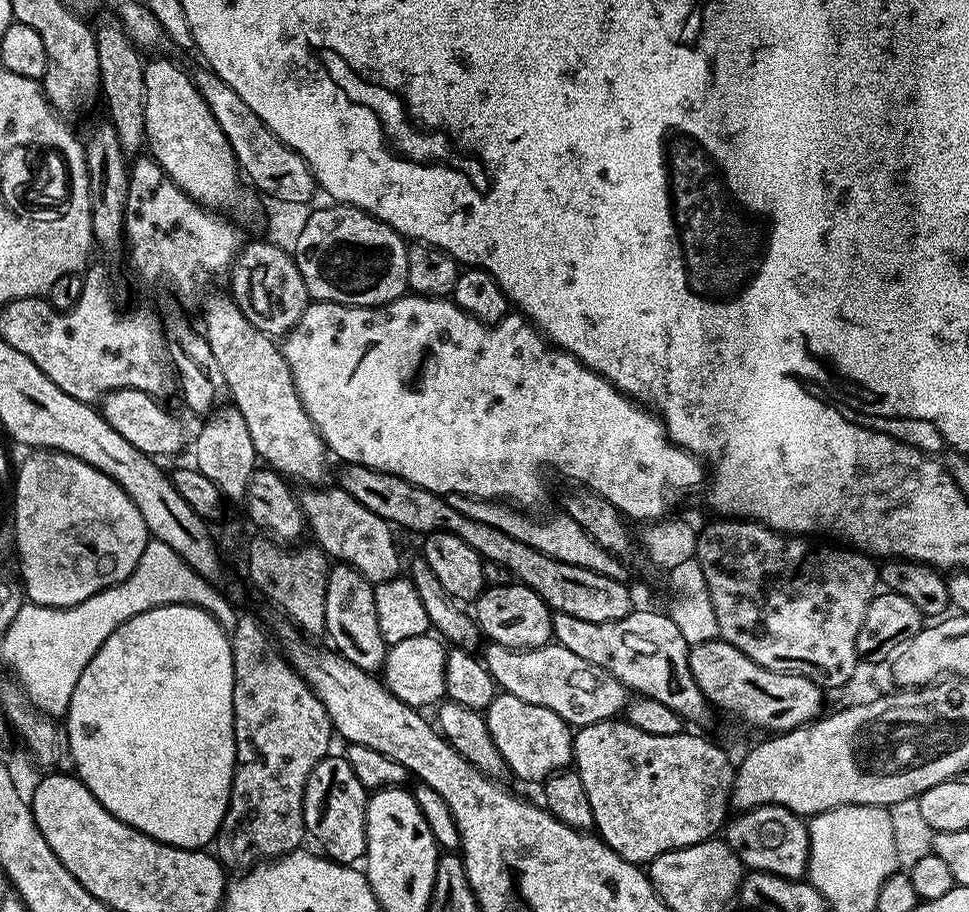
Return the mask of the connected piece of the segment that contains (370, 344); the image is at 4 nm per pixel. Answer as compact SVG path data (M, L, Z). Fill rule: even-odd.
M405 294L378 308L352 308L349 304L321 300L309 303L308 309L296 319L292 329L283 337L282 351L290 366L294 386L302 398L302 406L306 414L310 414L314 426L335 459L337 456L344 464L361 464L398 474L414 482L414 486L422 486L431 492L458 493L491 502L499 501L499 496L509 496L522 507L528 508L543 498L544 471L553 468L554 471L569 476L577 485L602 494L602 498L606 498L606 502L623 512L629 521L655 522L671 513L668 511L683 498L684 492L698 487L700 483L701 487L706 480L706 468L701 457L680 448L668 436L664 421L655 411L649 410L632 397L625 396L604 376L599 376L595 370L586 367L578 357L549 342L544 333L523 314L503 316L493 326L468 316L451 298L442 296Z

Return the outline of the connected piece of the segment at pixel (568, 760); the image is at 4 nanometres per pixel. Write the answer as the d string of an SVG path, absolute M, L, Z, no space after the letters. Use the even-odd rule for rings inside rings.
M501 691L488 704L486 719L488 721L488 729L490 730L490 738L494 738L494 746L498 746L507 769L510 772L513 771L518 779L544 782L553 773L567 769L573 763L573 729L554 710L550 710L546 706L536 706L530 702L524 702L522 698L514 698L514 694Z

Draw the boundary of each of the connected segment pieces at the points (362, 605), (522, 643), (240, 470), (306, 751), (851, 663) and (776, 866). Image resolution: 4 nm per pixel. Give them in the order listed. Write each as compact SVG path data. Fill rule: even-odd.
M336 562L328 569L326 586L326 622L324 632L332 639L331 647L345 660L364 672L383 669L386 645L378 630L378 614L374 606L375 587L357 568Z
M509 582L485 587L476 597L474 607L476 625L491 643L507 648L541 648L553 639L552 609L540 595L524 584Z
M217 407L201 423L205 424L196 436L194 467L202 474L206 474L206 478L210 478L210 482L214 482L220 488L221 496L229 501L243 501L248 495L250 478L258 467L258 457L254 450L254 442L250 438L250 430L246 430L246 418L242 418L236 407L227 407Z
M237 615L236 625L230 630L232 642L232 657L234 658L234 734L236 735L236 773L232 775L232 789L230 790L230 802L226 814L222 818L222 826L216 831L214 841L214 852L221 864L232 870L247 870L261 862L272 862L277 858L287 857L297 851L300 844L306 840L306 829L304 826L304 791L306 782L310 778L310 770L318 766L318 762L329 755L328 748L334 741L334 729L330 714L326 714L326 706L317 698L314 690L303 677L296 672L296 669L288 663L288 657L284 655L279 644L266 629L260 625L260 620L256 616Z
M716 518L713 524L708 524L703 529L699 529L696 538L696 554L694 559L700 563L702 566L702 574L706 578L706 586L708 587L708 593L712 599L712 605L714 606L714 614L718 614L718 626L720 627L720 636L727 644L733 644L738 650L742 650L742 654L746 654L754 662L758 662L762 666L766 666L774 670L775 672L798 672L802 673L804 676L809 676L816 684L819 684L821 688L825 690L831 690L831 688L836 688L836 690L843 689L847 680L854 672L854 668L858 661L858 653L856 650L856 643L858 642L858 630L862 630L862 622L866 618L866 610L870 606L873 596L877 595L878 592L878 564L871 555L865 554L860 550L853 550L848 546L840 546L844 548L831 548L828 544L811 544L811 539L805 538L800 534L789 534L787 532L776 532L775 529L769 528L768 525L759 523L751 518Z
M764 804L734 816L726 824L726 843L736 851L745 869L770 872L787 880L801 879L807 873L808 825L796 813L777 804Z

